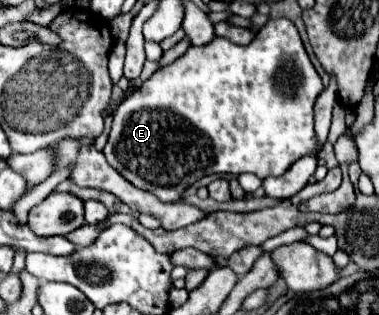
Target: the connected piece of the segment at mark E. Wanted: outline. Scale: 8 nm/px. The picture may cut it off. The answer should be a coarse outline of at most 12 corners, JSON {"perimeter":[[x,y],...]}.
{"perimeter":[[296,25],[214,37],[114,111],[108,163],[178,201],[316,151]]}

